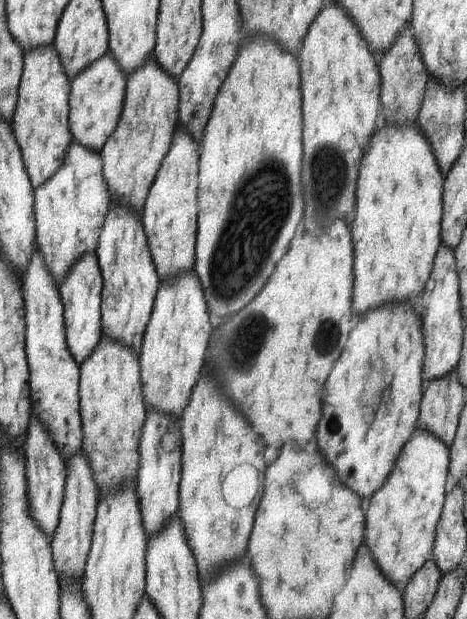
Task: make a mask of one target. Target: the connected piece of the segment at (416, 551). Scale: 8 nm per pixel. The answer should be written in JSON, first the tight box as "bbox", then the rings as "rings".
{"bbox":[364,430,448,591],"rings":[[[414,430],[395,459],[385,483],[369,498],[364,548],[378,572],[399,591],[430,560],[435,528],[444,500],[448,449],[429,432]]]}

